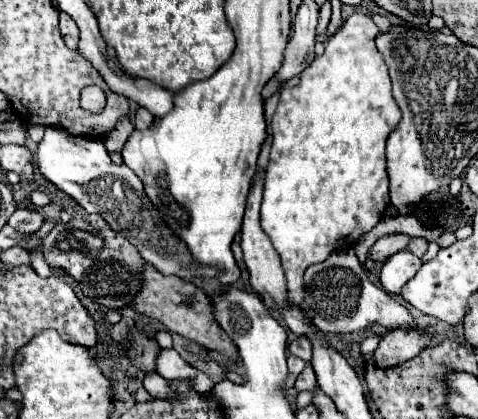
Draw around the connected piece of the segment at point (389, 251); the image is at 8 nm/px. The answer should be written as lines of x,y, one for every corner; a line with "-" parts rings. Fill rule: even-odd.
391,234
391,236
383,236
375,242
375,246
371,248
371,260
375,262
385,262
389,256
397,254
399,250
403,250
405,246
409,246
409,236
405,234

